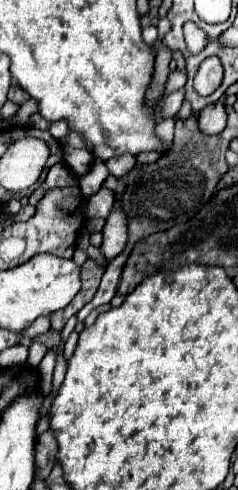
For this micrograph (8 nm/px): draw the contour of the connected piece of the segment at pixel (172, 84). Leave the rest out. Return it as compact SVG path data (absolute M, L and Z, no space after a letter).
M172 71L172 73L168 75L168 81L166 81L166 85L164 85L164 91L166 91L166 93L174 93L174 91L178 91L180 87L184 87L184 83L186 83L186 71Z

